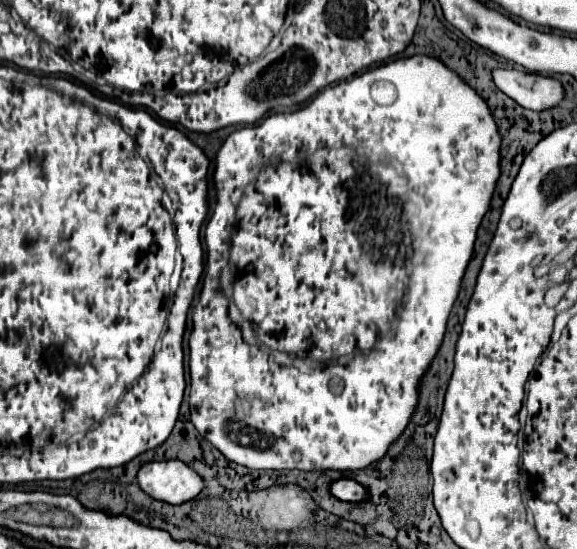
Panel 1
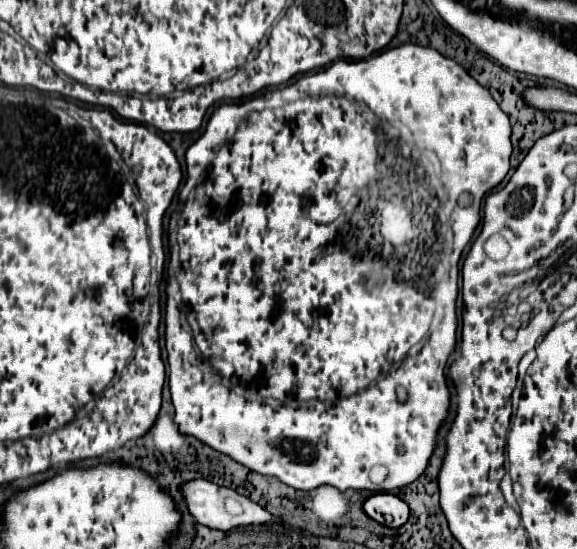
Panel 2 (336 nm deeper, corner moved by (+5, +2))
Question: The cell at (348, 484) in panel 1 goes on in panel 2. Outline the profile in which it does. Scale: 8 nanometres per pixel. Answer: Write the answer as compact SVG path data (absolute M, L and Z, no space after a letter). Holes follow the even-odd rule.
M373 493L363 503L363 511L381 525L401 527L409 517L409 507L393 493Z

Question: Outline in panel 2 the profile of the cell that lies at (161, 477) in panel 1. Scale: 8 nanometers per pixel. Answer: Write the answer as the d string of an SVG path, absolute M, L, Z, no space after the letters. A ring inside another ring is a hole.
M193 479L193 481L185 481L181 483L181 495L187 503L189 513L195 517L197 523L209 527L209 529L221 529L221 531L229 531L235 527L245 527L251 523L269 523L271 515L259 507L257 503L253 503L249 497L239 495L237 491L229 489L229 487L221 487L215 485L207 479Z

